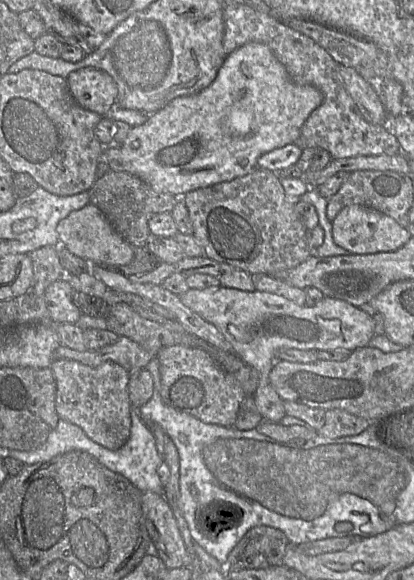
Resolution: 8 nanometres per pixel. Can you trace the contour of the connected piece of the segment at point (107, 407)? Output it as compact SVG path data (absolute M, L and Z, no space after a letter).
M70 359L53 360L50 369L55 378L55 410L59 418L79 426L91 440L107 449L121 448L131 428L129 372L112 361L91 367Z

